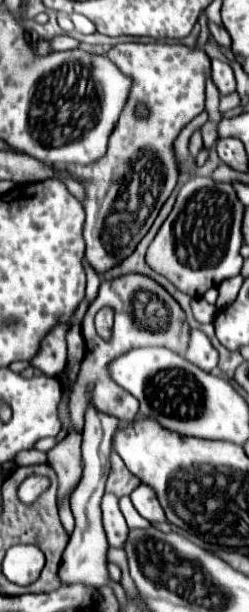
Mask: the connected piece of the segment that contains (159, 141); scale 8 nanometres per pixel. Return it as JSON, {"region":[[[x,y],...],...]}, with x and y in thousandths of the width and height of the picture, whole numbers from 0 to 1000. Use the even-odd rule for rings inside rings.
{"region":[[[510,69],[454,75],[430,88],[438,98],[478,108],[478,114],[526,127],[534,141],[510,160],[510,170],[454,209],[454,219],[438,222],[430,252],[365,265],[357,271],[293,268],[253,271],[269,281],[285,281],[301,291],[325,294],[341,307],[341,324],[325,327],[341,340],[341,369],[333,369],[333,389],[349,399],[341,422],[349,428],[414,448],[422,441],[478,431],[494,422],[510,422],[566,389],[598,379],[614,359],[631,356],[647,337],[687,320],[695,307],[719,294],[719,275],[711,275],[711,255],[695,252],[695,232],[719,222],[719,216],[759,203],[783,190],[799,190],[823,176],[823,131],[839,121],[839,92],[815,82],[767,82],[727,72],[558,72],[558,69]],[[574,167],[598,173],[598,193],[558,196],[534,186],[534,176]]]}

